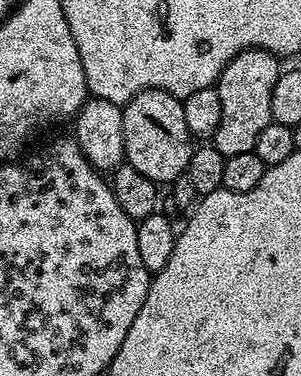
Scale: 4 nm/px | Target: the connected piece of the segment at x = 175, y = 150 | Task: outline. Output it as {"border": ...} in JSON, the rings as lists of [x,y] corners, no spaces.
{"border":[[[146,88],[122,105],[122,110],[126,163],[160,186],[170,185],[184,175],[193,151],[193,137],[185,122],[183,102],[165,90]]]}

